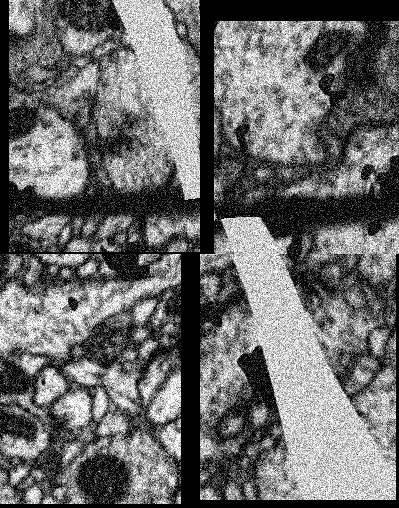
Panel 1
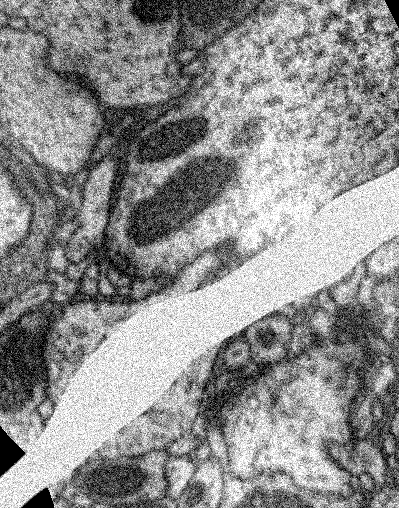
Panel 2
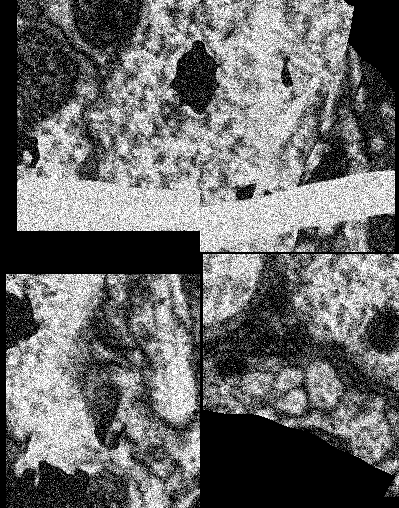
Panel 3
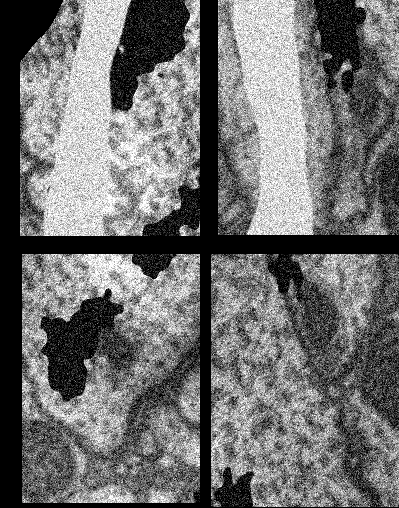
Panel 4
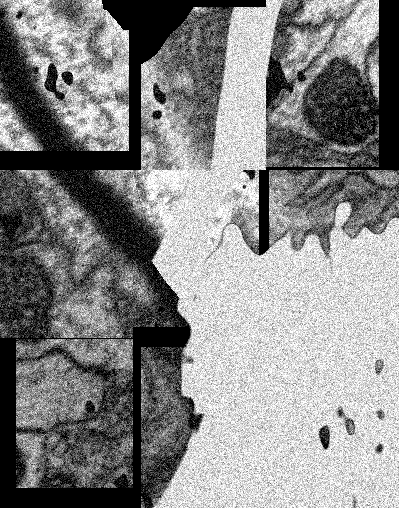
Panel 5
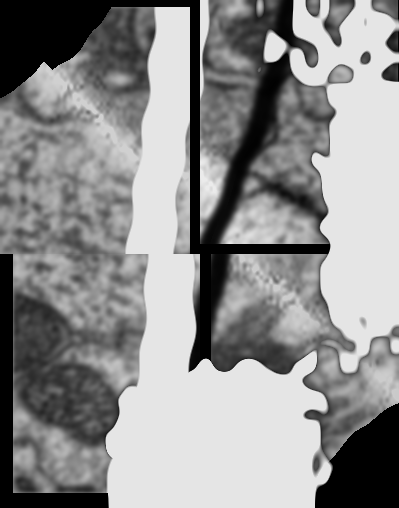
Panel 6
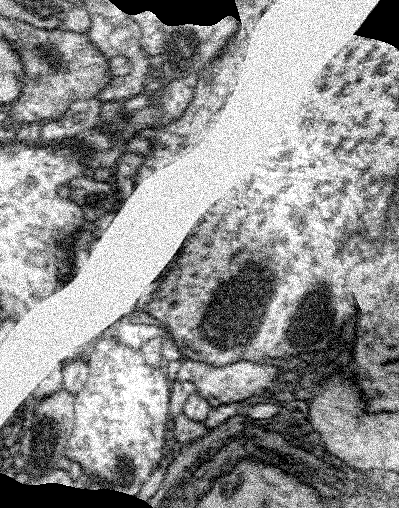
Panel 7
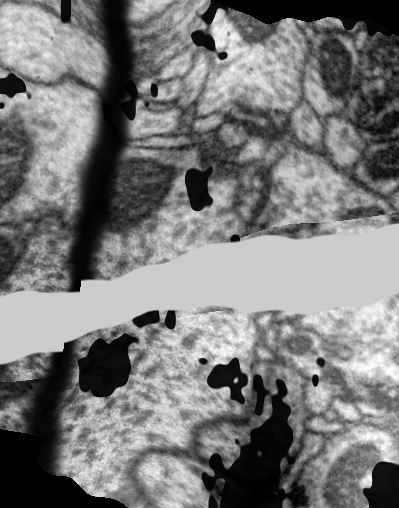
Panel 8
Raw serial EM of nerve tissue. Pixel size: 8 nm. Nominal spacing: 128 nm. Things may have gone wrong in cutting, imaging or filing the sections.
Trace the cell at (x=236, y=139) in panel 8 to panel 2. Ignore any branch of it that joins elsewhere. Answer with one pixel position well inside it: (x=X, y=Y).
(x=141, y=288)

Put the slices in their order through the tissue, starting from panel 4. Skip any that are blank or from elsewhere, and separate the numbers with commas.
4, 3, 5, 6, 8, 7, 2, 1

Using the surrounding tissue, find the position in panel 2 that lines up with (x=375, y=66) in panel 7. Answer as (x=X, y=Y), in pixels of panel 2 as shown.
(x=352, y=57)

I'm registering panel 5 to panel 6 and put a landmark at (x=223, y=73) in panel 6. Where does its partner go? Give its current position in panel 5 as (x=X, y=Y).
(x=274, y=125)

